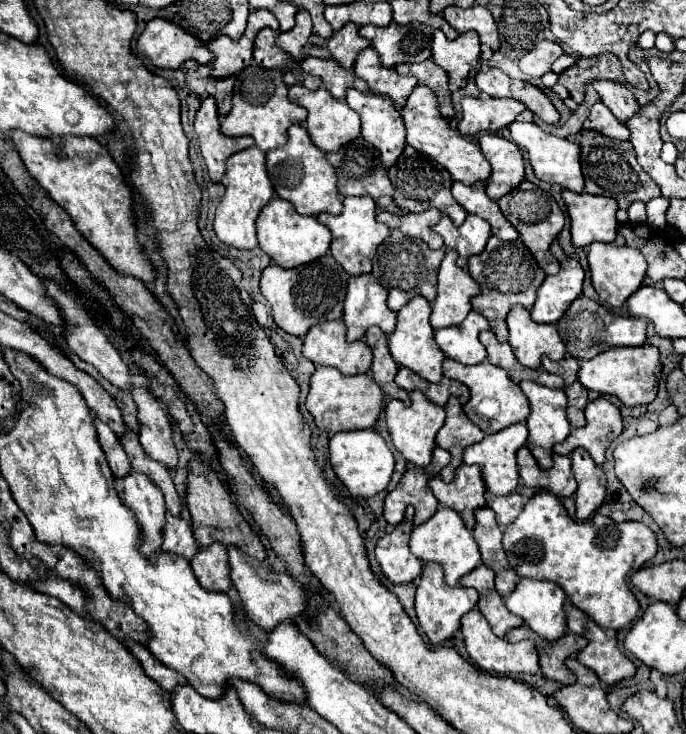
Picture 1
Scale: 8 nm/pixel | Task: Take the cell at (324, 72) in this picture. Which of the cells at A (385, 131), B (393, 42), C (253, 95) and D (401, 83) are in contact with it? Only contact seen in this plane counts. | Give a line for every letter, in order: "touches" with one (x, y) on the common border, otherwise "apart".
A: touches (355, 89)
B: apart
C: apart
D: touches (361, 78)

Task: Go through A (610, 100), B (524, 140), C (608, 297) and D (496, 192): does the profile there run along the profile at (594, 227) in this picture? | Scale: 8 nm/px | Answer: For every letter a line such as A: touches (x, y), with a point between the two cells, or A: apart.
A: apart
B: touches (573, 191)
C: touches (598, 241)
D: apart

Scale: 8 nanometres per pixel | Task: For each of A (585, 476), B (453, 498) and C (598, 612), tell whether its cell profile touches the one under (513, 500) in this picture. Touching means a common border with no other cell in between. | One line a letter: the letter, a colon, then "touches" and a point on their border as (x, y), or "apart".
A: apart
B: touches (485, 498)
C: touches (517, 516)

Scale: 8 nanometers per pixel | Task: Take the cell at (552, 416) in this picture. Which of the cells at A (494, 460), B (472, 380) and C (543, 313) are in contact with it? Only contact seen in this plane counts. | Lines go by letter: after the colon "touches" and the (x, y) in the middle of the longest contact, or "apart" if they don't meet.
A: touches (527, 431)
B: touches (527, 399)
C: apart

